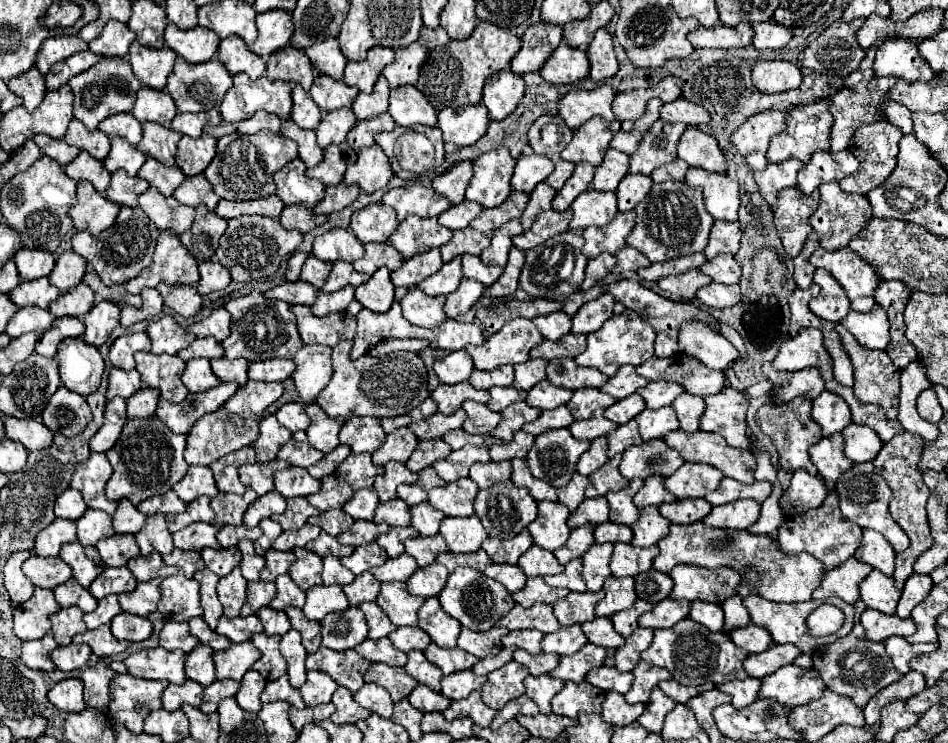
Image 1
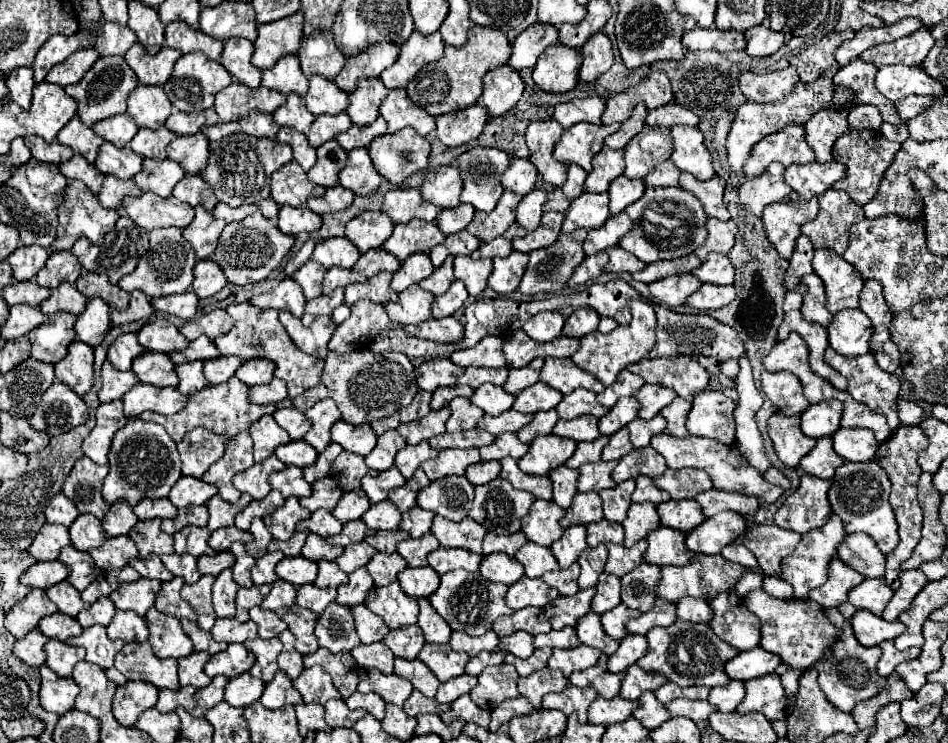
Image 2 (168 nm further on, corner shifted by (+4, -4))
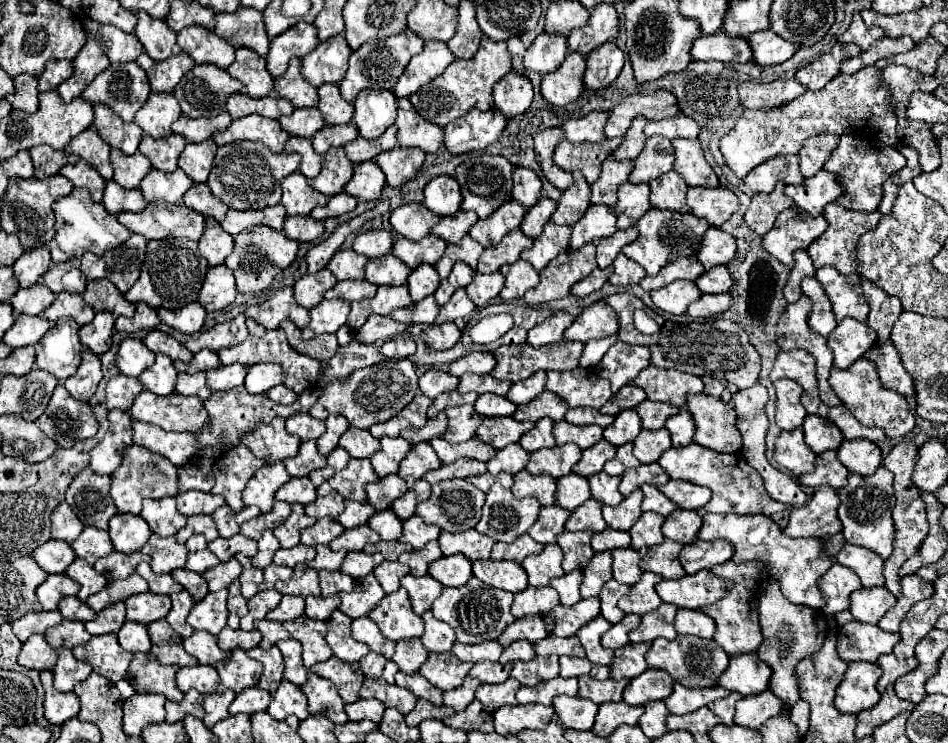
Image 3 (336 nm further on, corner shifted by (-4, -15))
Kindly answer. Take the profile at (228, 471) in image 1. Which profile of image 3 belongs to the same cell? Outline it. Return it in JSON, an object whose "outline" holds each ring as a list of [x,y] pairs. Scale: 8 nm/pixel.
{"outline":[[[237,444],[221,460],[215,462],[215,468],[213,468],[215,486],[211,492],[225,496],[227,504],[235,512],[241,512],[245,508],[241,500],[241,492],[261,466],[263,466],[263,460],[255,458],[243,444]]]}

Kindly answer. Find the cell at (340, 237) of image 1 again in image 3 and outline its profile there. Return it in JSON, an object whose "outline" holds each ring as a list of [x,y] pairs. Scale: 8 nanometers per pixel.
{"outline":[[[339,250],[327,264],[327,268],[339,280],[355,280],[365,278],[365,264],[369,262],[367,256],[361,256],[353,250]]]}

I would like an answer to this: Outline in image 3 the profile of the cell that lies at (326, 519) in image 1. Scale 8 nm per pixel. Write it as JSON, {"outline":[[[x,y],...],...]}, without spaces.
{"outline":[[[325,516],[325,518],[319,518],[315,526],[301,532],[301,544],[307,544],[307,546],[329,544],[333,538],[341,536],[341,532],[343,532],[341,524],[329,516]]]}

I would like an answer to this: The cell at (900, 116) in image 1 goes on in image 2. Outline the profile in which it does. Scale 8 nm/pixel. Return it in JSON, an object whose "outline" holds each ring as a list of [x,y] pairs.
{"outline":[[[857,105],[849,113],[849,125],[851,129],[869,129],[869,131],[879,131],[883,125],[883,117],[875,105]]]}

